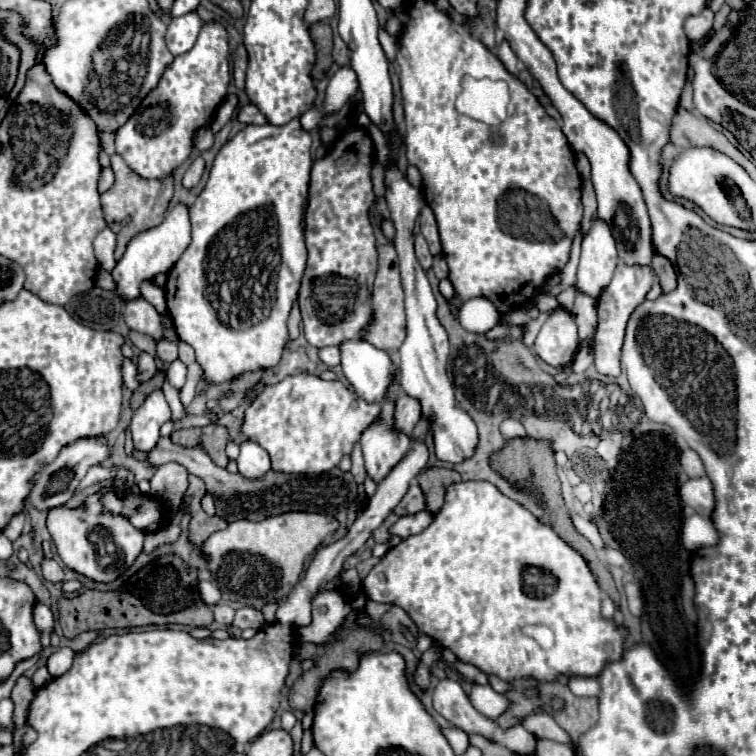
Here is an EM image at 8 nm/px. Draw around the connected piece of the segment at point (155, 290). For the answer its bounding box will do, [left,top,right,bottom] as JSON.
[140,281,168,315]

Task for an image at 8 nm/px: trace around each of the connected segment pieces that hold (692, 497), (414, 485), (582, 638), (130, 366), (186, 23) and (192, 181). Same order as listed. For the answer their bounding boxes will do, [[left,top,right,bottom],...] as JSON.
[[680,477,714,517],[394,479,426,517],[364,481,628,683],[122,359,138,391],[166,13,202,55],[182,157,204,189]]

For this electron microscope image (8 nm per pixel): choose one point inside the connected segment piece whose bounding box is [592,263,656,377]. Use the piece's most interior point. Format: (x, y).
(628, 288)

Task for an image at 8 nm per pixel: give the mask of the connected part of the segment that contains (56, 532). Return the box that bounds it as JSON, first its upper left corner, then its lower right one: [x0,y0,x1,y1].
[48,493,144,583]

